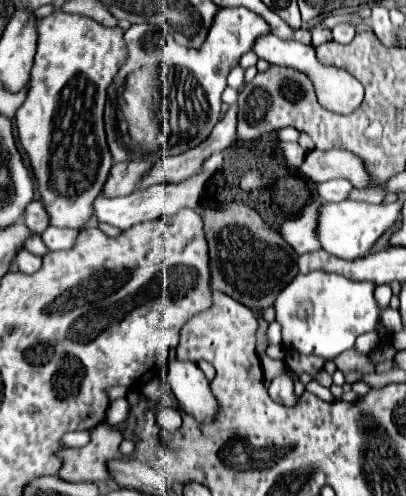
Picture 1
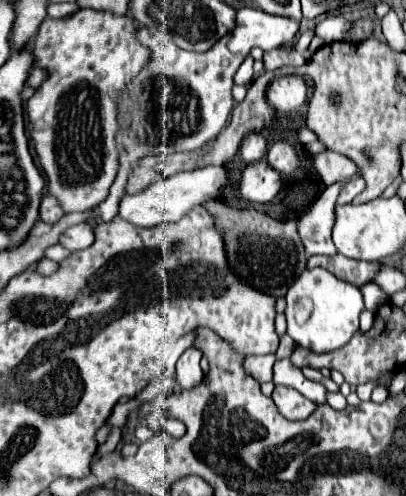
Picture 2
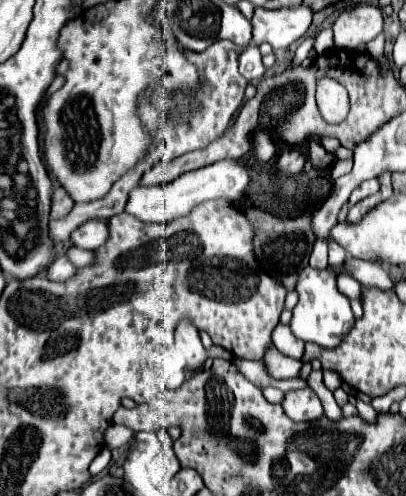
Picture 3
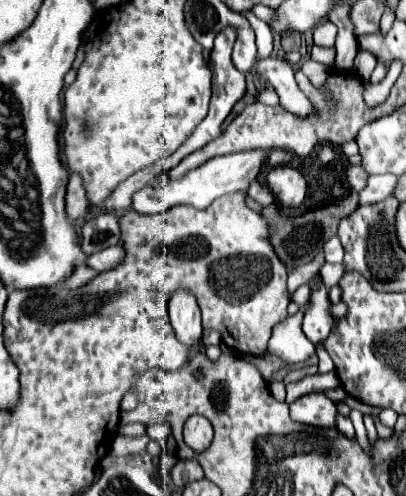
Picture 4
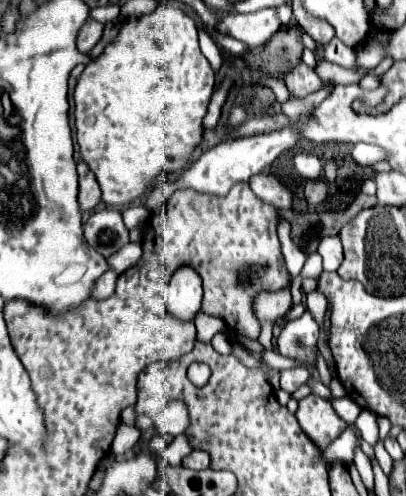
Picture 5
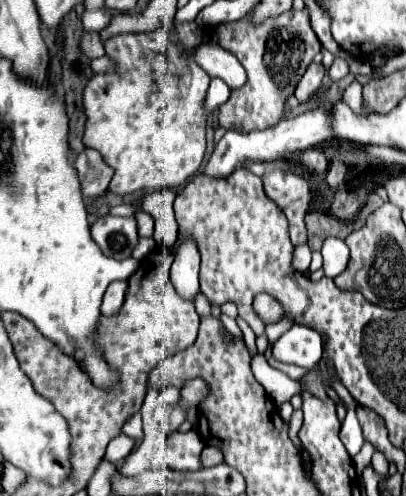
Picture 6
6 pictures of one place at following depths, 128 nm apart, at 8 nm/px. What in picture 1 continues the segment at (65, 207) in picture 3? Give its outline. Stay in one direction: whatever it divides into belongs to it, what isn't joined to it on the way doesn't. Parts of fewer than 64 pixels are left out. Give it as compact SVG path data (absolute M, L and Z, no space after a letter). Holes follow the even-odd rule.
M34 200L32 204L28 204L24 222L26 222L26 226L32 228L32 232L36 232L36 234L44 232L44 230L50 226L50 216L48 216L42 200Z

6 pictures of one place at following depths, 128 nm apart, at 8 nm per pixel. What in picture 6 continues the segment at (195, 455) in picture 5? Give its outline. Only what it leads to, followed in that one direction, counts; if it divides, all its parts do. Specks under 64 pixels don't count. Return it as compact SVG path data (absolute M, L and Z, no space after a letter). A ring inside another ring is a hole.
M206 446L202 452L202 458L204 458L204 466L216 466L216 464L224 462L222 450L216 446Z

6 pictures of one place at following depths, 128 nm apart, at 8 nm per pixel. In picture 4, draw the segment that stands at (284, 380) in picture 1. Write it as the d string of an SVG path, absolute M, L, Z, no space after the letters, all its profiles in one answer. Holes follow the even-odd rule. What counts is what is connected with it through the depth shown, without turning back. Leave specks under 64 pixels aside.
M306 394L290 404L290 416L294 422L316 426L316 428L336 428L336 406L324 394Z

